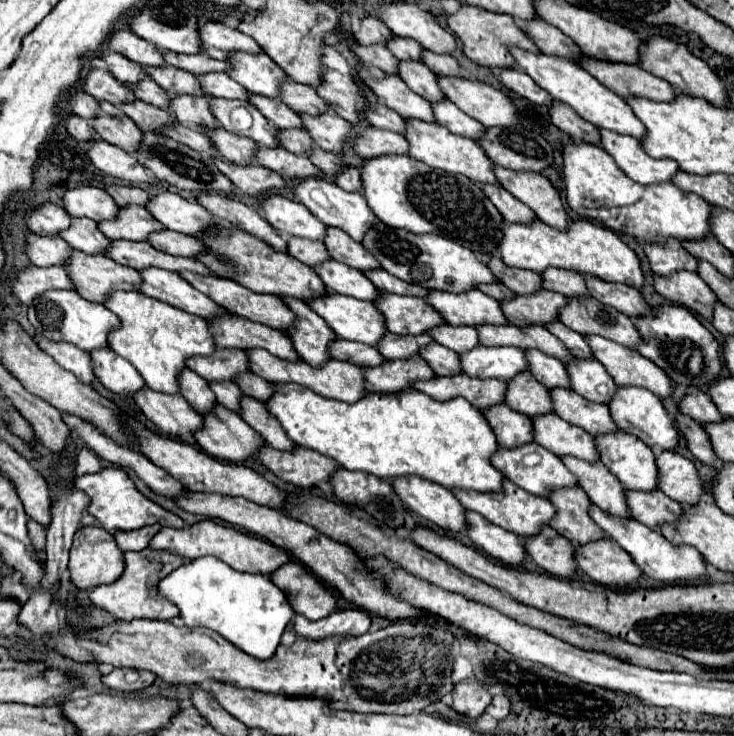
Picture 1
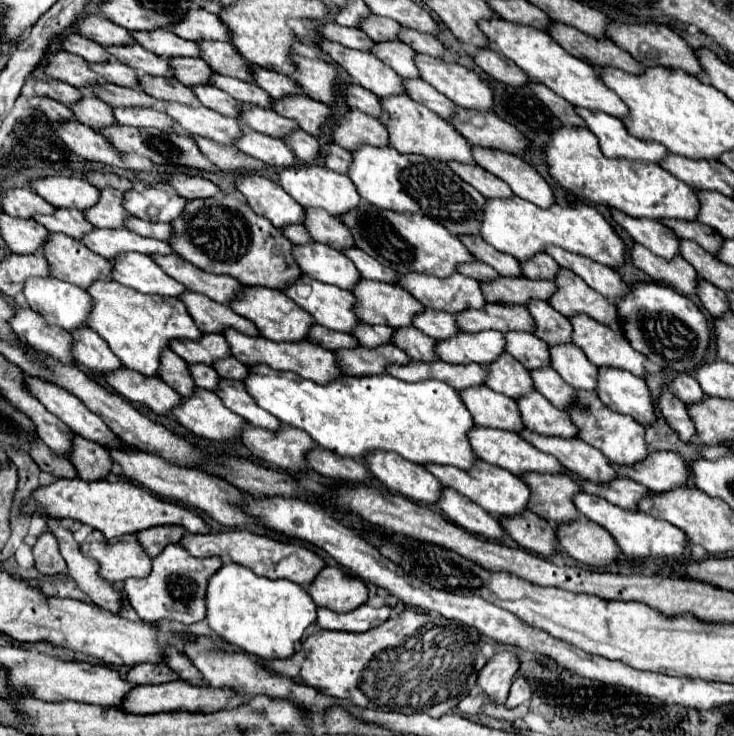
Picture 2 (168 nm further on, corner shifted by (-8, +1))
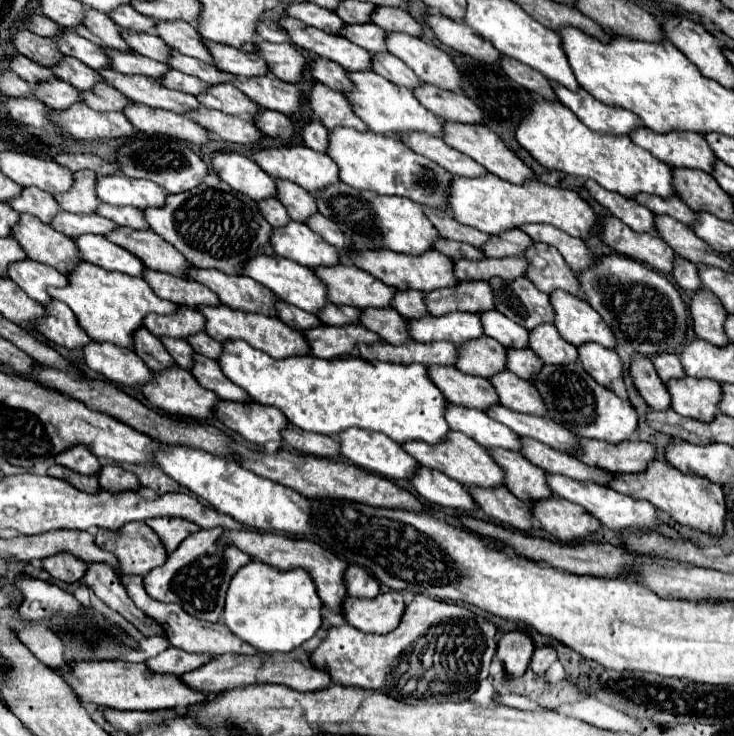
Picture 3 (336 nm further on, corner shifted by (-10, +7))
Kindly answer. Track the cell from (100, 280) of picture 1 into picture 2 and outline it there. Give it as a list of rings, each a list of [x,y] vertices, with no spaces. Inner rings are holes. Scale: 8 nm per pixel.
[[[54,235],[50,237],[50,243],[46,243],[48,249],[44,257],[50,263],[52,277],[58,277],[60,281],[78,285],[82,289],[88,289],[94,281],[112,281],[114,263],[102,255],[96,255],[90,251],[84,243],[78,243],[76,239],[70,239],[70,235]]]

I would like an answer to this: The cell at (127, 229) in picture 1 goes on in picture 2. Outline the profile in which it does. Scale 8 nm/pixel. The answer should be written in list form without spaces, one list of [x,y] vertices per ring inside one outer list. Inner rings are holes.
[[[102,191],[102,201],[98,201],[96,207],[84,213],[94,227],[100,229],[118,229],[126,227],[126,219],[130,213],[124,207],[124,193],[120,191]]]

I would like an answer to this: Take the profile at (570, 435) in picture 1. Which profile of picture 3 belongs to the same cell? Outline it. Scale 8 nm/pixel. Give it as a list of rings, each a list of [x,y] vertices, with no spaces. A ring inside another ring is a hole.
[[[504,369],[504,373],[496,373],[488,381],[496,389],[500,405],[520,411],[520,413],[546,415],[544,403],[540,401],[540,395],[536,393],[536,389],[532,389],[532,385],[528,385],[528,381],[516,377],[512,371]]]

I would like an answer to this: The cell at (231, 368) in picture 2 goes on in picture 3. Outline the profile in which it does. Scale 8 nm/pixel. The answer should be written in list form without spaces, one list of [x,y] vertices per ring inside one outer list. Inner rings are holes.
[[[194,333],[190,337],[186,337],[186,341],[192,345],[192,349],[200,355],[206,355],[210,359],[218,359],[218,355],[222,353],[222,345],[218,341],[214,341],[212,337],[208,337],[206,333]]]

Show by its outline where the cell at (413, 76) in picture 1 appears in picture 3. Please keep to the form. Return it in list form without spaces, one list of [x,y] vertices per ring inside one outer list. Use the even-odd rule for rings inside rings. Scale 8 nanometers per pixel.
[[[346,23],[344,29],[338,31],[340,37],[346,37],[348,41],[364,47],[370,53],[380,53],[384,49],[384,37],[386,31],[372,23]]]

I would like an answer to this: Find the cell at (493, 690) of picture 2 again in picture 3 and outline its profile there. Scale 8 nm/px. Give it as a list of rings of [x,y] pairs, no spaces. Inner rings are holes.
[[[508,631],[498,641],[498,657],[504,661],[508,677],[520,677],[532,659],[532,637],[528,631]]]

